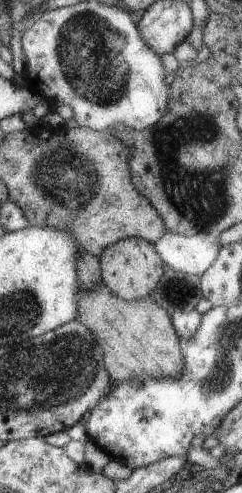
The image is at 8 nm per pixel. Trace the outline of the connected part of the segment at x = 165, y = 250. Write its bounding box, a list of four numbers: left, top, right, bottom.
[154,231,221,276]

